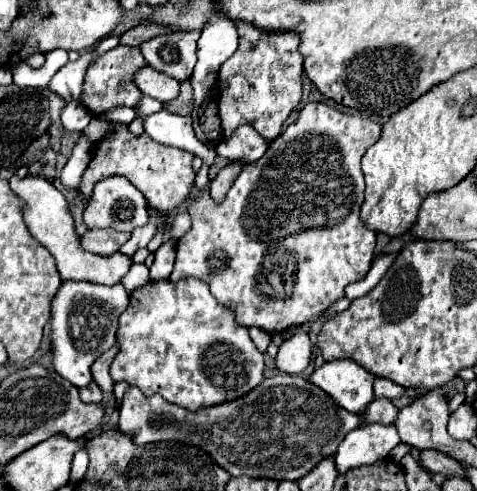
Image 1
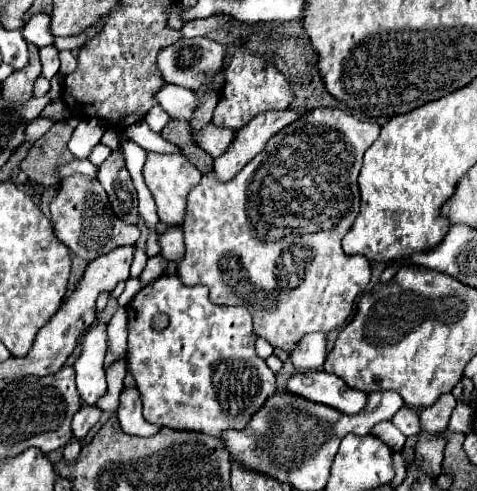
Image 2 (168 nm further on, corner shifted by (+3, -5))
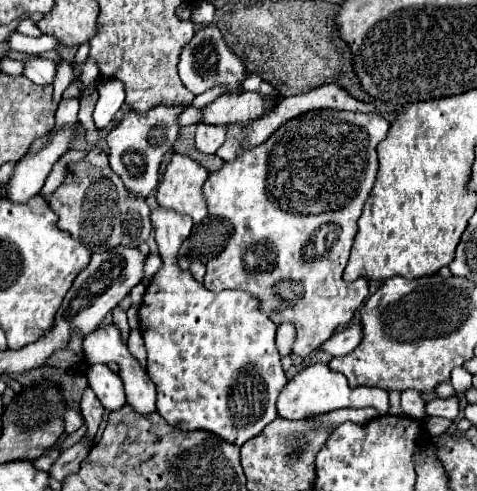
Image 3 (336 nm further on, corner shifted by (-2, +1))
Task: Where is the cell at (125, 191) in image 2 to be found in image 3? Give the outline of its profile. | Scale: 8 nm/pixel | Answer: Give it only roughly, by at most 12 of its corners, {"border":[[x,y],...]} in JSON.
{"border":[[188,105],[126,113],[106,141],[112,171],[146,197]]}

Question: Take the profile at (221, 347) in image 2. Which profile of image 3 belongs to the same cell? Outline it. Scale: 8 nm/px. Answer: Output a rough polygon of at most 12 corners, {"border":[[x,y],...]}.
{"border":[[158,207],[164,267],[140,333],[156,411],[242,447],[278,417],[276,325],[178,267]]}

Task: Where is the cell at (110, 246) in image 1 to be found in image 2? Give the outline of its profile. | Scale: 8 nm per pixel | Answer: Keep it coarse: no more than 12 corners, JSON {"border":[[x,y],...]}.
{"border":[[61,179],[57,239],[85,261],[135,245],[99,181]]}

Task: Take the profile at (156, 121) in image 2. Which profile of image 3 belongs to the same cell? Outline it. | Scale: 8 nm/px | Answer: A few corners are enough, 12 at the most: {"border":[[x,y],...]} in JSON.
{"border":[[194,105],[186,109],[180,125],[202,123],[202,111]]}

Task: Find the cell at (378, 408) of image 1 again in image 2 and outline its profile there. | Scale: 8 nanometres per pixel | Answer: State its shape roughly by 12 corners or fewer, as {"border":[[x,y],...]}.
{"border":[[403,405],[391,423],[405,435],[419,433],[419,415]]}

